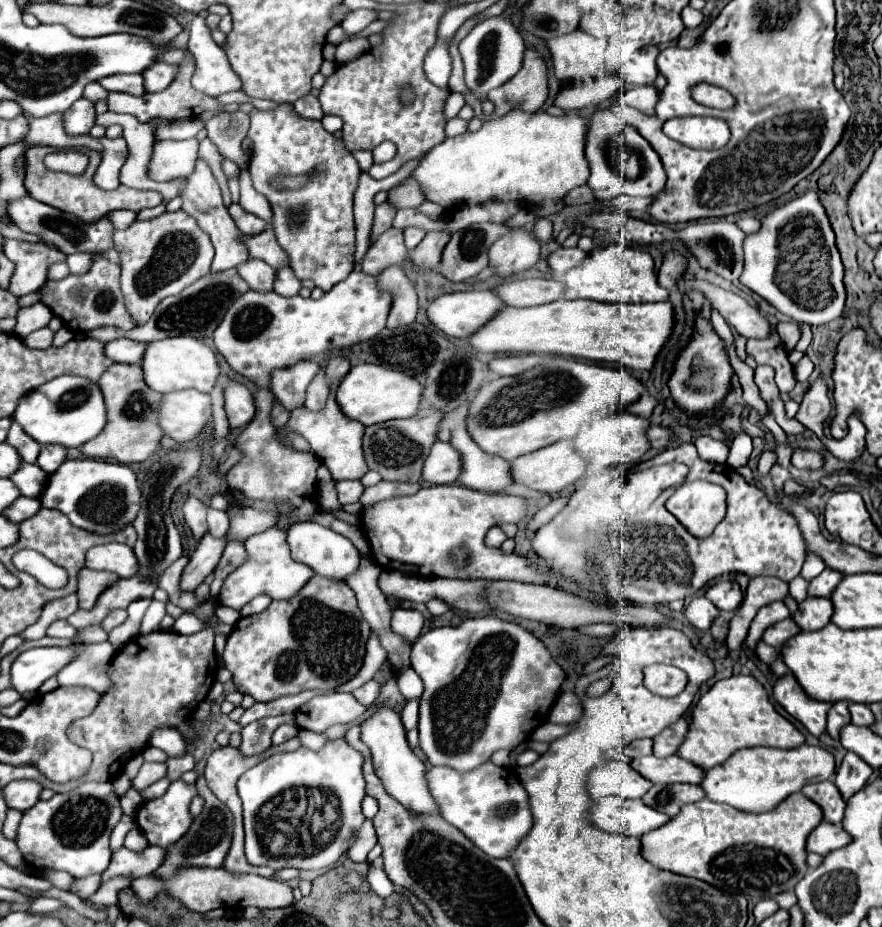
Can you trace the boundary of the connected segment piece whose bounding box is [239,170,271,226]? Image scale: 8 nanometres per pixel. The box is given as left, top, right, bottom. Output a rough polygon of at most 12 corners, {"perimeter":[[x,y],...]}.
{"perimeter":[[241,170],[239,204],[271,226],[271,204],[255,192],[251,176]]}

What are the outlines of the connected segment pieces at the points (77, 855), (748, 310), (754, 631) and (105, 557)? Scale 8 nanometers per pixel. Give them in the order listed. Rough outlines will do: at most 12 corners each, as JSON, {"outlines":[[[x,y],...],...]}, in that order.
{"outlines":[[[89,780],[23,812],[33,868],[97,874],[121,816],[111,782]],[[681,280],[745,338],[769,338],[775,326],[745,298],[703,280]],[[783,602],[763,606],[753,618],[745,646],[755,652],[763,630],[787,618]],[[117,542],[91,548],[87,568],[121,578],[139,570],[133,548]]]}

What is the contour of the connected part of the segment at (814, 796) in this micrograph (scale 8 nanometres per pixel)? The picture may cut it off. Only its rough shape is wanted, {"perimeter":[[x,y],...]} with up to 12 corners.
{"perimeter":[[833,780],[807,784],[801,792],[823,808],[823,822],[839,824],[843,802]]}

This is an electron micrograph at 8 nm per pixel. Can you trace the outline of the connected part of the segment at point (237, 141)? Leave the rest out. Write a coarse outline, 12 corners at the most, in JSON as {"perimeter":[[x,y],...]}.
{"perimeter":[[225,112],[205,124],[209,140],[239,168],[249,114]]}

